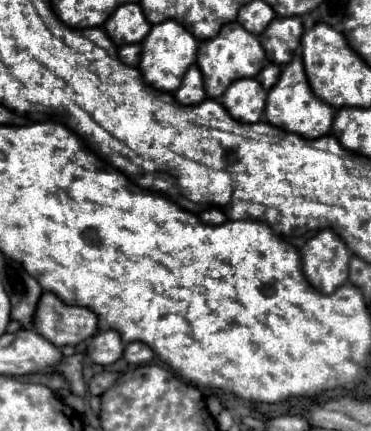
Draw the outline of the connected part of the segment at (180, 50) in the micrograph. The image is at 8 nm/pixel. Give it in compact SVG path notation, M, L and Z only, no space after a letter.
M167 20L161 24L155 24L151 28L151 32L147 34L147 38L141 42L141 62L139 62L139 70L143 74L143 80L149 86L155 86L155 90L159 92L175 92L179 88L179 82L183 80L183 74L187 72L187 68L195 62L195 50L199 48L197 38L191 36L191 32L185 30L185 26L181 26L175 20Z

